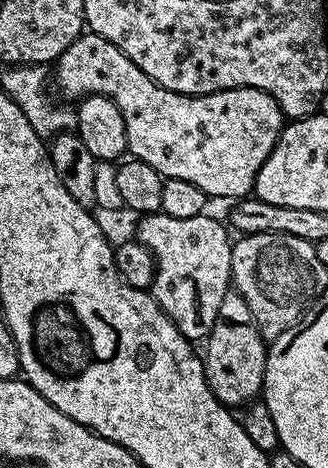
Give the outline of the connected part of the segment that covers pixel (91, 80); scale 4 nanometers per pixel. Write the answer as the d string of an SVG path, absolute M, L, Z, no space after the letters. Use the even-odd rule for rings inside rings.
M93 33L78 36L68 49L56 60L58 75L62 79L74 79L74 91L78 97L103 95L120 109L128 133L127 152L133 158L152 165L167 179L192 181L204 189L207 197L237 201L249 196L254 182L284 126L284 116L280 105L268 93L251 87L237 87L231 91L217 91L211 95L181 95L164 89L156 81L148 78L134 62L128 58L112 41Z

